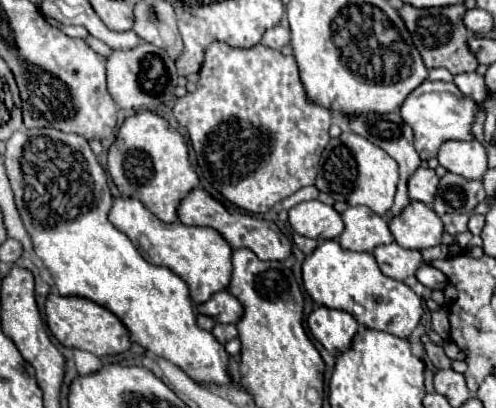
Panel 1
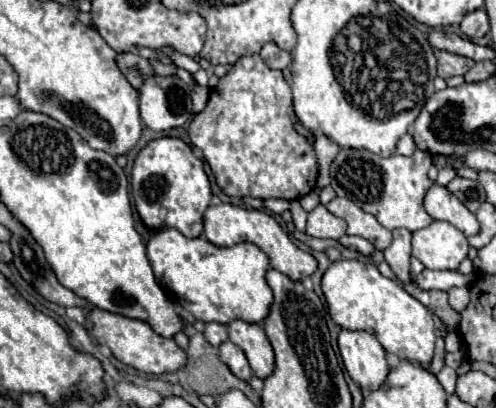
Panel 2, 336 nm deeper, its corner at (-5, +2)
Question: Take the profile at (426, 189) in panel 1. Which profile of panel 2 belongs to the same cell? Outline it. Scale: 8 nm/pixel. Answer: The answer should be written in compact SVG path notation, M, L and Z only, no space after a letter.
M432 183L432 187L424 195L424 207L426 207L426 211L432 219L452 223L466 237L480 231L480 225L478 225L476 217L446 187L440 187L440 185Z

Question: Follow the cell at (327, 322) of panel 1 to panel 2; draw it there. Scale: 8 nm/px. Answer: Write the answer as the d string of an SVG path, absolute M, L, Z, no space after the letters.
M348 331L338 333L338 349L348 375L362 387L362 391L378 389L388 373L384 347L372 333Z

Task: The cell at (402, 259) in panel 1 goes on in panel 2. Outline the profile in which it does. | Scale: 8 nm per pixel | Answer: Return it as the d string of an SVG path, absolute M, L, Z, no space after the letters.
M344 235L344 237L340 239L340 243L346 245L348 249L356 249L356 251L360 251L360 253L364 253L364 255L372 255L372 253L376 251L376 247L374 247L370 241L362 239L362 237L350 237L350 235Z

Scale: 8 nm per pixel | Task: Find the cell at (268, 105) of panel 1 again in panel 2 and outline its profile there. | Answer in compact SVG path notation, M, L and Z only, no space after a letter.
M260 55L240 57L232 69L220 77L218 85L210 91L210 99L204 111L192 117L188 135L194 147L198 147L210 165L218 187L228 197L258 197L258 199L300 199L316 187L318 159L314 151L314 137L300 135L294 129L296 115L292 107L292 89L282 71L270 69Z

